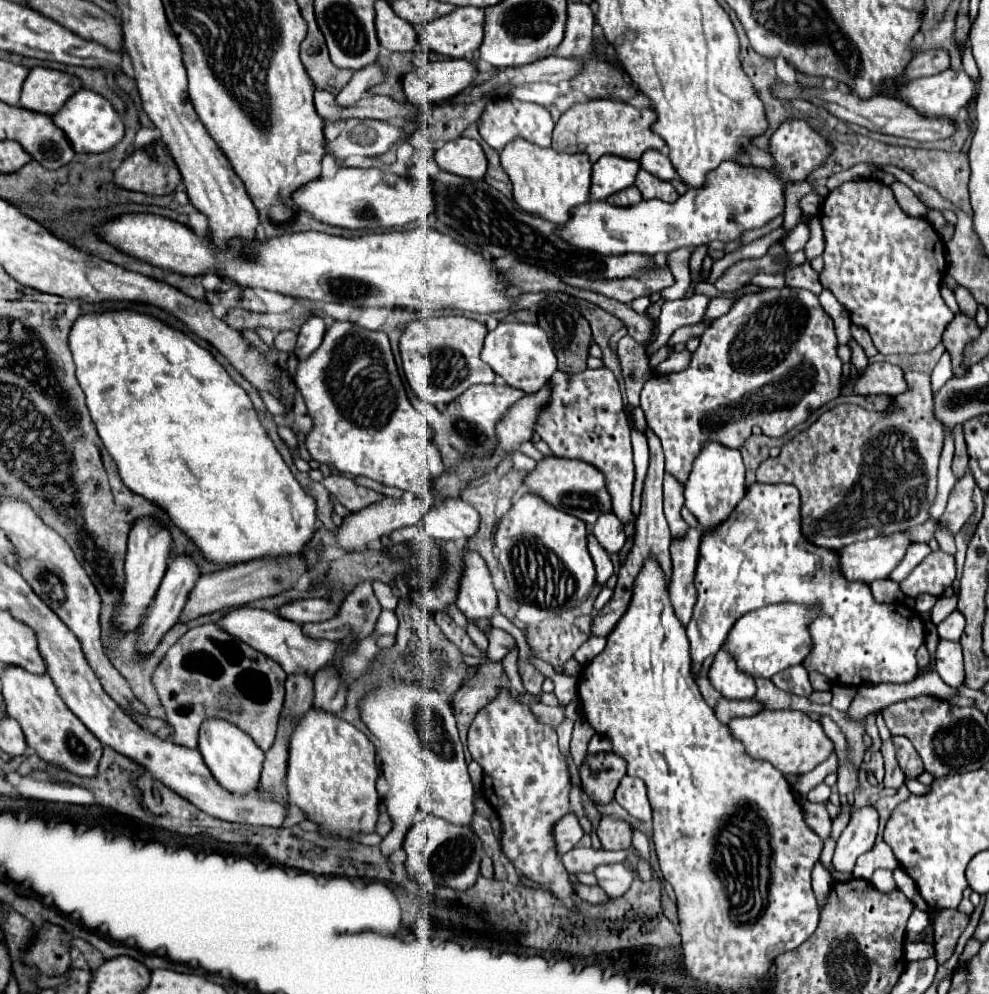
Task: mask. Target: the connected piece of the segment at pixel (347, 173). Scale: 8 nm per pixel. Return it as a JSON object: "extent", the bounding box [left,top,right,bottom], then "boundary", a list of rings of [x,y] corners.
{"extent":[294,167,434,229],"boundary":[[[340,167],[332,179],[316,179],[294,193],[294,203],[300,207],[302,213],[310,213],[314,219],[346,227],[346,229],[388,229],[388,227],[402,227],[416,219],[426,219],[434,215],[434,195],[430,195],[430,179],[414,181],[404,175],[386,173],[380,169],[360,169],[360,167]]]}

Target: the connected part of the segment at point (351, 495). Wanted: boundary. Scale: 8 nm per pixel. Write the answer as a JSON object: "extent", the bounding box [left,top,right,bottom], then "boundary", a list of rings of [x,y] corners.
{"extent":[308,469,380,513],"boundary":[[[313,469],[308,475],[310,479],[322,483],[336,497],[336,501],[344,505],[350,513],[356,513],[360,507],[368,507],[380,499],[380,493],[366,489],[362,485],[356,485],[354,479],[348,479],[348,477],[342,477],[342,475],[324,477],[320,469]]]}

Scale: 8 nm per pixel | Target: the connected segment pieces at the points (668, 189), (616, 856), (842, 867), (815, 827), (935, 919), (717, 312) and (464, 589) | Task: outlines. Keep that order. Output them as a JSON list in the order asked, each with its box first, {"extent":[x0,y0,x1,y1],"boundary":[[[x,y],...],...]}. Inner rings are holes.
[{"extent":[636,169,678,203],"boundary":[[[644,169],[638,171],[636,187],[640,189],[644,199],[662,199],[662,201],[668,201],[668,203],[674,203],[678,199],[678,193],[676,193],[672,183],[662,181],[662,179],[646,173]]]},{"extent":[562,849,634,875],"boundary":[[[572,849],[562,855],[562,863],[570,875],[592,873],[602,863],[622,863],[634,849],[628,851],[596,851],[596,849]]]},{"extent":[832,807,878,873],"boundary":[[[864,807],[852,813],[848,827],[842,831],[832,865],[840,873],[850,873],[856,859],[874,847],[878,833],[878,813],[874,807]]]},{"extent":[804,803,832,839],"boundary":[[[804,803],[804,819],[808,823],[808,827],[820,837],[820,839],[828,839],[830,831],[832,831],[832,819],[826,811],[824,803]]]},{"extent":[932,909,970,963],"boundary":[[[942,909],[938,913],[932,913],[932,925],[934,925],[934,939],[936,939],[936,961],[944,963],[960,937],[960,933],[966,929],[966,923],[970,917],[966,913],[960,913],[958,909]]]},{"extent":[700,297,732,323],"boundary":[[[716,297],[716,299],[710,299],[710,303],[708,303],[708,307],[706,307],[706,313],[704,313],[704,317],[702,317],[700,323],[706,323],[706,321],[710,321],[710,319],[720,317],[722,313],[728,311],[730,305],[732,305],[732,299],[728,299],[728,297]]]},{"extent":[456,551,496,633],"boundary":[[[474,551],[466,553],[464,563],[466,569],[460,581],[456,607],[466,615],[466,619],[474,621],[482,633],[488,633],[492,627],[490,619],[496,611],[496,589],[490,571]]]}]

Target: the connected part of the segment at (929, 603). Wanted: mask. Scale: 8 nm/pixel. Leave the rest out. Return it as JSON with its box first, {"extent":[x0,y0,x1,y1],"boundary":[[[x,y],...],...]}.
{"extent":[916,593,936,613],"boundary":[[[928,593],[918,595],[916,597],[916,611],[918,613],[926,613],[926,611],[930,611],[934,607],[934,603],[936,603],[936,597],[934,595],[928,595]]]}

